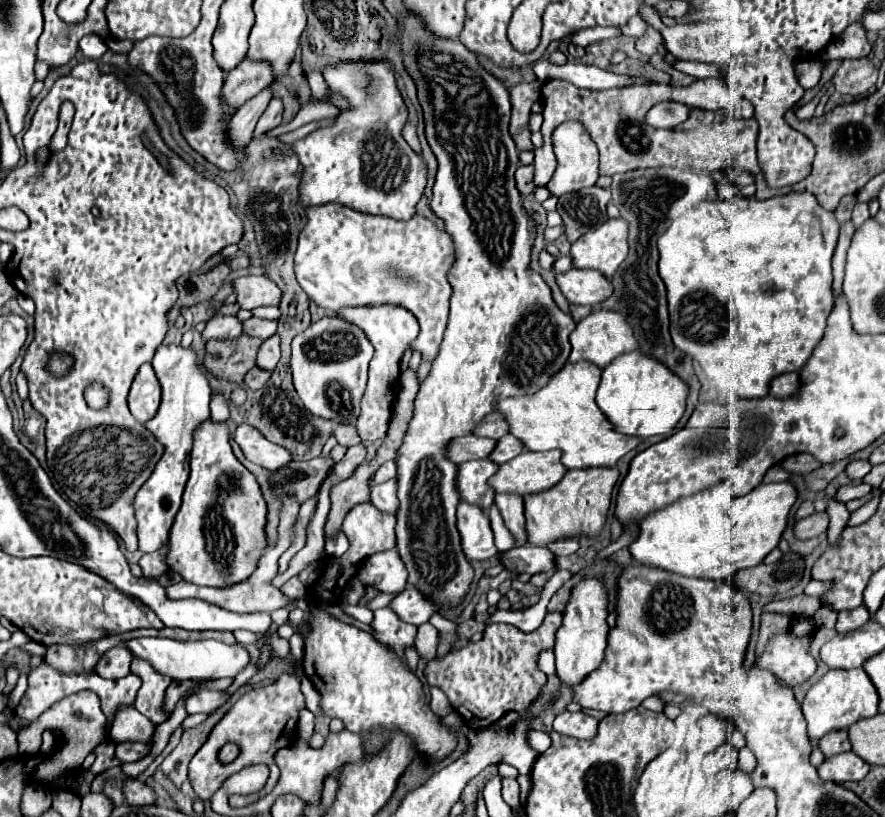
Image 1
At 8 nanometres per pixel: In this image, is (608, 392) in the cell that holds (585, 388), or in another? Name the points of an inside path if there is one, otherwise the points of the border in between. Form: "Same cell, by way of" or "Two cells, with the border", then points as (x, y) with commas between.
Two cells, with the border (602, 369), (601, 382), (595, 397), (596, 404), (610, 419), (615, 431), (644, 439)

